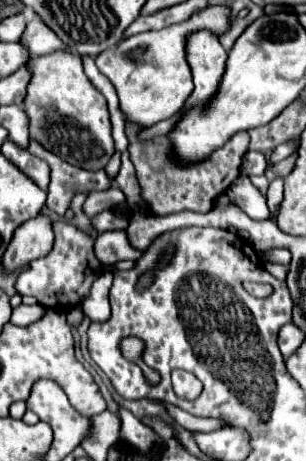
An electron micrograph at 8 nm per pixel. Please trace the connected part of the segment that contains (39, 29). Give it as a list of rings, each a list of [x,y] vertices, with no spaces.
[[[37,16],[27,24],[21,40],[23,46],[27,46],[27,50],[31,52],[31,56],[43,56],[43,54],[51,54],[59,48],[65,50],[65,44],[55,36],[55,32],[51,32]]]

